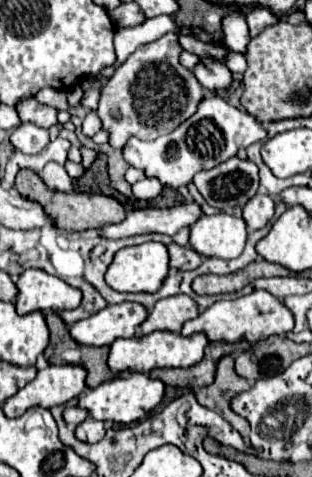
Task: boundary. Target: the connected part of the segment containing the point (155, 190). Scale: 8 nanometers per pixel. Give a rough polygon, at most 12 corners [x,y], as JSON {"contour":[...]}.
{"contour":[[155,178],[133,184],[137,200],[153,200],[163,186]]}

